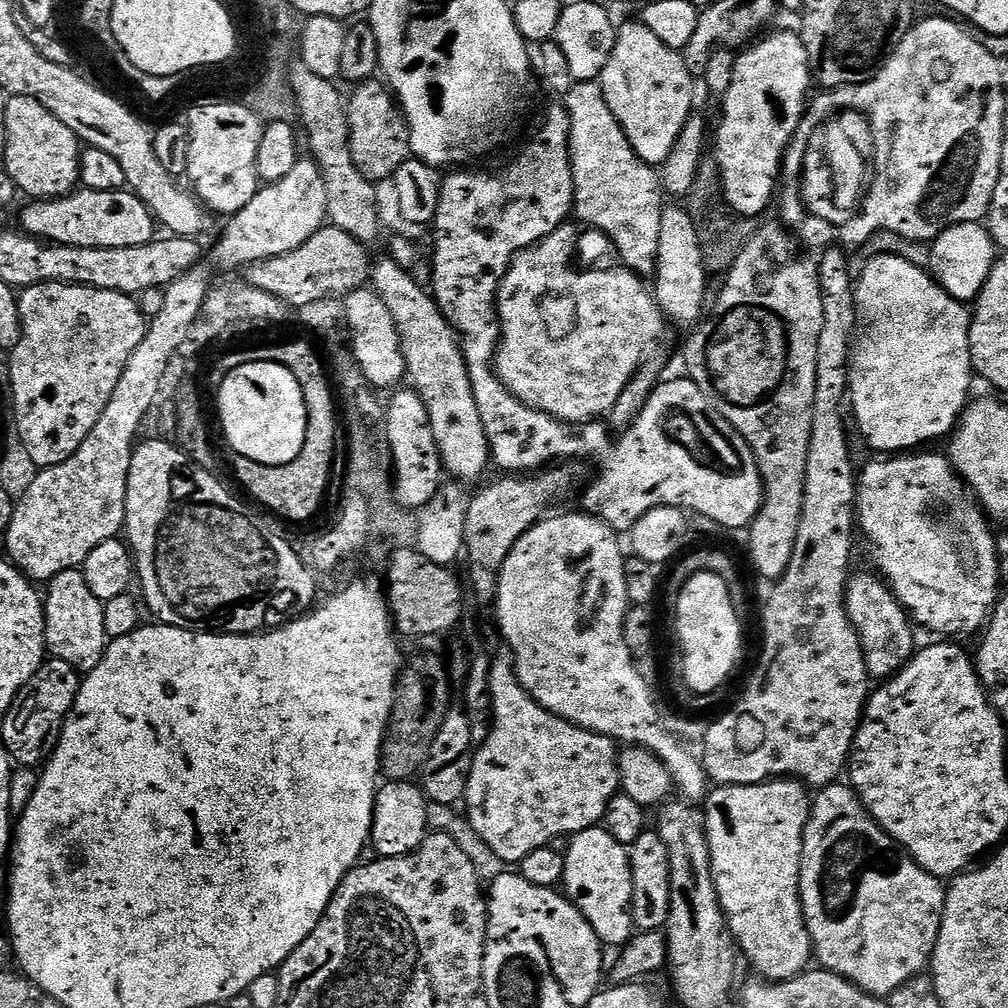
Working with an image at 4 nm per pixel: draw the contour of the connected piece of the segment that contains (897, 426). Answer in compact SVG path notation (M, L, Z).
M875 256L863 261L864 269L855 277L852 303L854 305L854 335L850 340L850 351L846 365L847 387L846 400L852 403L852 416L856 419L856 428L860 436L876 451L876 454L900 454L905 450L916 450L919 444L927 440L936 440L939 436L947 437L955 429L966 405L968 397L968 372L970 376L970 357L968 354L969 317L959 303L945 292L927 271L923 272L920 264L911 264L906 258L896 256Z

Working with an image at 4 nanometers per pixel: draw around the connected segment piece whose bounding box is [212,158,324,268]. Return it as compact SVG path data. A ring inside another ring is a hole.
M304 158L297 161L291 170L280 179L257 189L250 202L229 217L230 222L212 252L213 260L222 268L238 268L240 266L244 268L249 264L281 256L292 249L297 249L324 224L324 213L320 205L320 178L312 159Z

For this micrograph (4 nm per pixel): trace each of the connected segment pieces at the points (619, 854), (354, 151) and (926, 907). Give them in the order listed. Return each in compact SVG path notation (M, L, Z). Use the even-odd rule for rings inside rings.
M603 826L576 833L567 844L568 852L563 853L563 895L583 914L584 920L596 933L597 940L605 945L627 944L630 939L630 905L633 897L632 873L628 869L625 845L619 844Z
M383 83L360 84L353 90L352 97L347 97L346 111L348 114L348 148L349 153L352 155L353 166L369 182L384 179L387 181L407 161L404 159L409 159L410 156L406 121L397 101Z
M833 782L815 793L810 804L808 823L804 825L802 839L798 845L798 904L802 909L802 919L814 945L815 959L817 961L820 959L821 969L834 973L835 976L855 986L859 991L877 998L887 998L908 980L919 977L923 973L923 968L925 971L929 967L932 951L936 945L936 935L940 932L940 914L944 911L945 893L945 889L942 884L940 888L940 884L941 881L937 877L932 876L925 868L919 868L915 860L898 850L887 832L876 827L847 783Z

